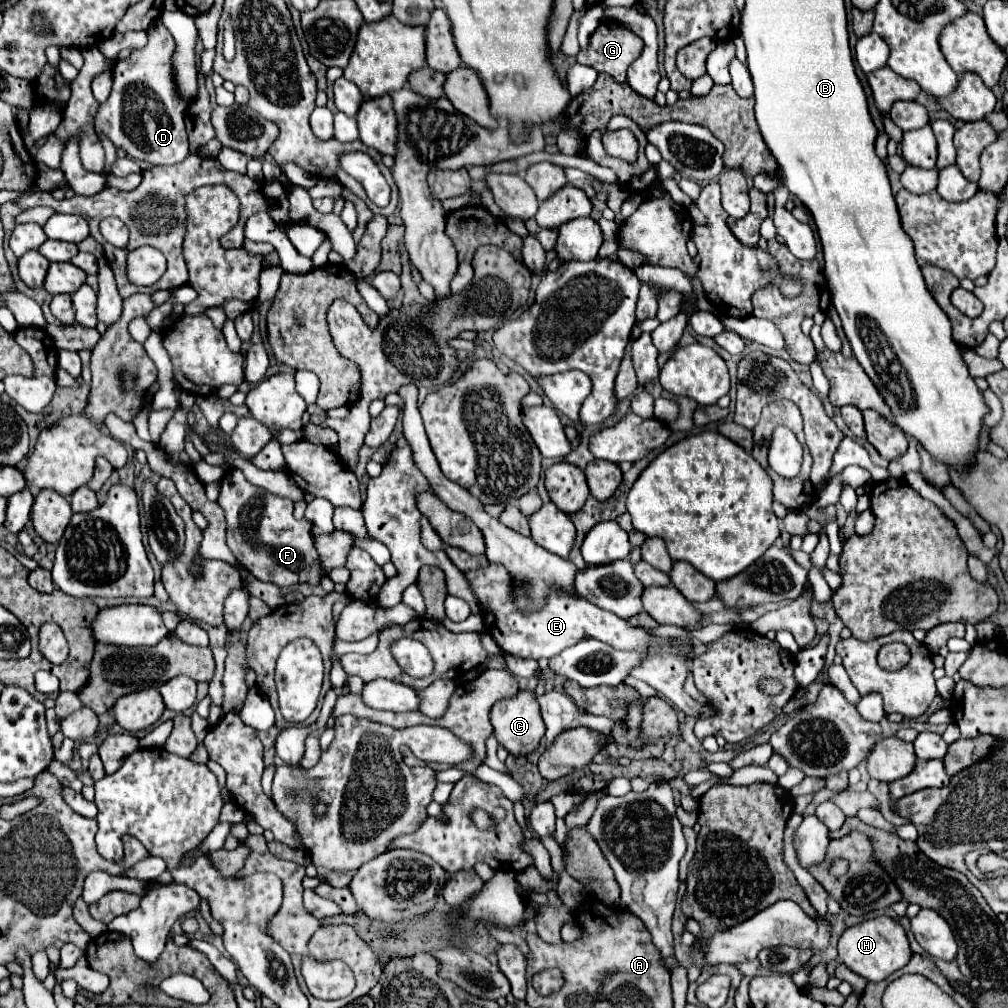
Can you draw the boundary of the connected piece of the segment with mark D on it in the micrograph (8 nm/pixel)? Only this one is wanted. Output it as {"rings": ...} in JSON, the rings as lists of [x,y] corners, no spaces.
{"rings":[[[156,19],[148,27],[148,45],[132,51],[130,57],[112,67],[112,93],[96,113],[96,131],[104,131],[116,147],[126,151],[128,157],[150,165],[174,165],[182,163],[190,155],[184,129],[184,113],[188,105],[174,89],[170,65],[172,51],[172,35],[164,23]]]}

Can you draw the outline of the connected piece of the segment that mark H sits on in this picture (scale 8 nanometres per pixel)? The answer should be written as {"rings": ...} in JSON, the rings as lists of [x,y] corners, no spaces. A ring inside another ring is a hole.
{"rings":[[[874,917],[874,919],[860,923],[860,925],[848,927],[842,933],[842,937],[838,941],[838,955],[850,971],[854,971],[856,975],[876,983],[876,981],[886,979],[890,973],[902,969],[910,961],[912,949],[910,949],[906,931],[902,929],[902,925],[896,919]]]}

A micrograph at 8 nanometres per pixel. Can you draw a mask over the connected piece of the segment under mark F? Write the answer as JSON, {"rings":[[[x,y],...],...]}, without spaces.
{"rings":[[[240,469],[228,471],[220,485],[218,505],[222,505],[226,515],[226,543],[238,563],[242,563],[256,579],[278,587],[292,587],[298,583],[318,585],[322,571],[314,549],[314,537],[310,533],[312,527],[306,519],[294,519],[294,503],[286,497],[268,495],[260,487],[250,485]]]}

